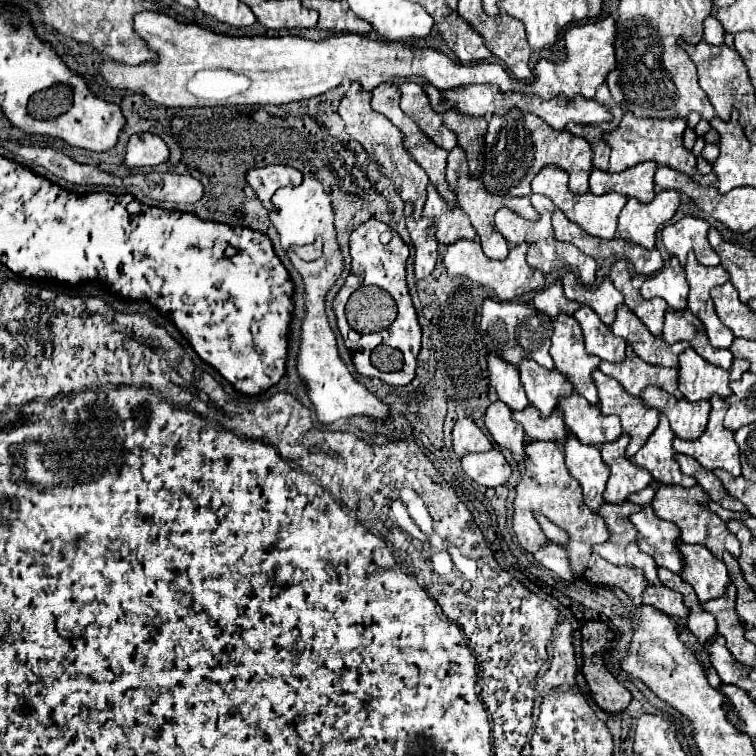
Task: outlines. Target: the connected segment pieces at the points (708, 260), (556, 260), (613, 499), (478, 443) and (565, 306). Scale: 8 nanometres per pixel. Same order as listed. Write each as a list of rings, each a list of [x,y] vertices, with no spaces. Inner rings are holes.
[[[684,217],[672,225],[666,225],[662,229],[662,241],[668,249],[670,255],[678,257],[680,265],[686,263],[686,255],[690,251],[696,253],[698,263],[716,267],[720,265],[720,257],[716,251],[710,247],[706,235],[708,235],[708,223],[704,219],[694,219],[694,217]]]
[[[532,195],[532,205],[534,209],[540,213],[540,221],[526,221],[522,219],[520,215],[508,211],[508,209],[500,209],[496,213],[496,229],[504,235],[504,239],[514,247],[518,243],[528,243],[528,253],[526,253],[526,261],[532,269],[538,269],[542,271],[544,275],[546,273],[552,273],[552,271],[576,271],[576,275],[580,277],[580,281],[584,285],[592,285],[596,281],[596,261],[588,255],[584,255],[582,251],[578,251],[574,245],[570,243],[562,243],[558,239],[554,239],[554,231],[552,231],[552,223],[550,223],[550,217],[554,213],[554,203],[544,197],[544,195]]]
[[[622,433],[616,443],[604,443],[600,449],[604,463],[610,467],[610,477],[604,489],[604,501],[608,503],[624,503],[632,493],[642,491],[652,481],[648,471],[632,465],[630,459],[626,459],[624,451],[628,441],[628,435]]]
[[[460,419],[452,429],[452,445],[456,457],[464,457],[474,451],[490,451],[492,443],[490,439],[480,431],[480,427],[470,419]]]
[[[554,283],[552,287],[544,289],[544,291],[538,291],[534,301],[532,301],[534,309],[540,311],[540,313],[546,313],[552,321],[558,319],[556,315],[560,313],[566,313],[566,315],[572,315],[576,309],[580,309],[580,303],[576,301],[568,301],[562,293],[562,283]]]

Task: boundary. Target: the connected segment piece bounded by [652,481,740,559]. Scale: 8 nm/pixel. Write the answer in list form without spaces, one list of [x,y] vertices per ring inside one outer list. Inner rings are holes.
[[[652,481],[652,487],[656,489],[656,495],[652,499],[652,509],[654,513],[660,517],[660,519],[666,519],[666,521],[672,521],[674,525],[678,525],[680,529],[680,537],[684,543],[698,543],[698,545],[704,545],[708,547],[718,559],[722,559],[724,551],[732,553],[734,557],[740,557],[740,541],[736,539],[736,535],[732,535],[728,529],[726,529],[726,523],[706,511],[700,503],[708,503],[708,495],[702,491],[700,485],[694,485],[690,489],[686,487],[676,487],[676,485],[662,485],[662,483],[656,483]]]

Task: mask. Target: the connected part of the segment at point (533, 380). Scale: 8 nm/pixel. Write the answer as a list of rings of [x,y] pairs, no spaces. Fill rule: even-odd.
[[[526,359],[520,367],[520,379],[526,389],[528,401],[540,411],[542,417],[548,417],[562,397],[568,397],[574,393],[572,383],[564,379],[556,369],[548,371],[540,367],[538,363],[532,363],[532,359]]]

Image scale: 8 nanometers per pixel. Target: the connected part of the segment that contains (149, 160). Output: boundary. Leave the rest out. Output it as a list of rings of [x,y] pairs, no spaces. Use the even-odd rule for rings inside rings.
[[[134,133],[126,147],[126,167],[154,167],[168,161],[166,143],[152,133]]]

